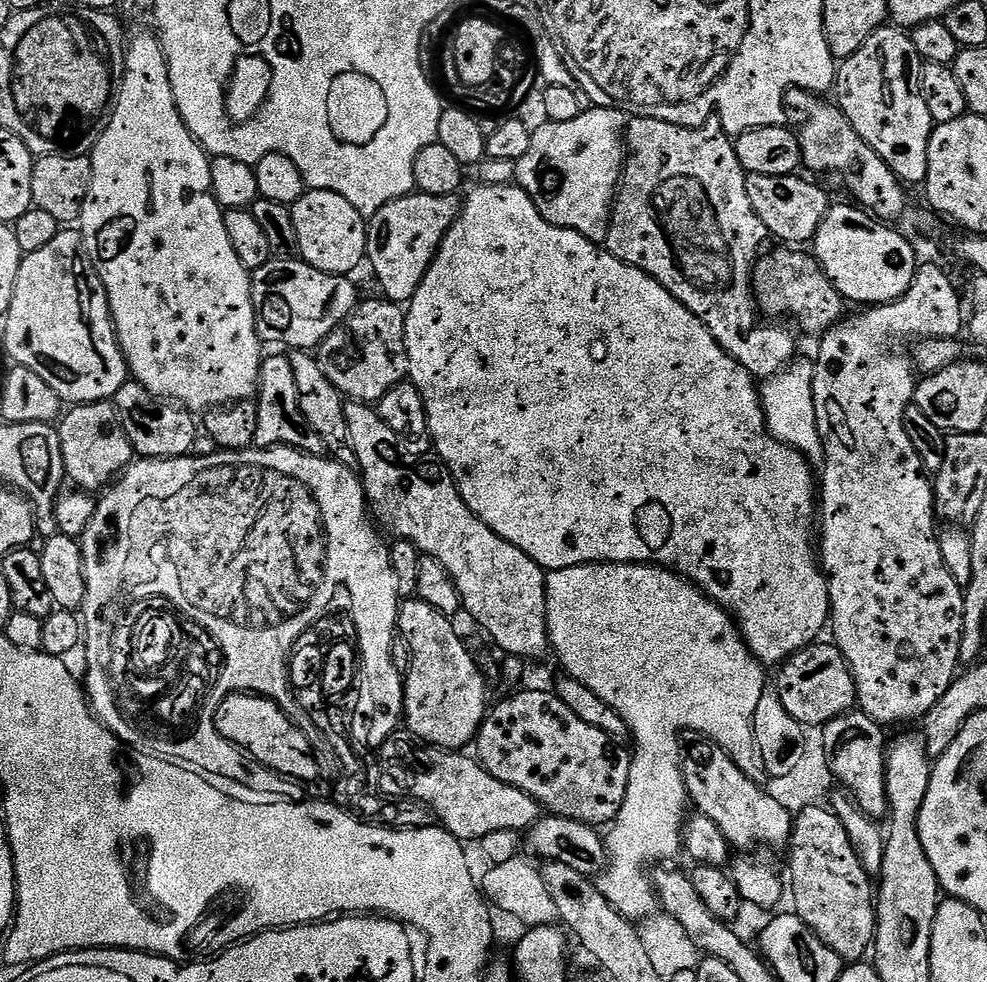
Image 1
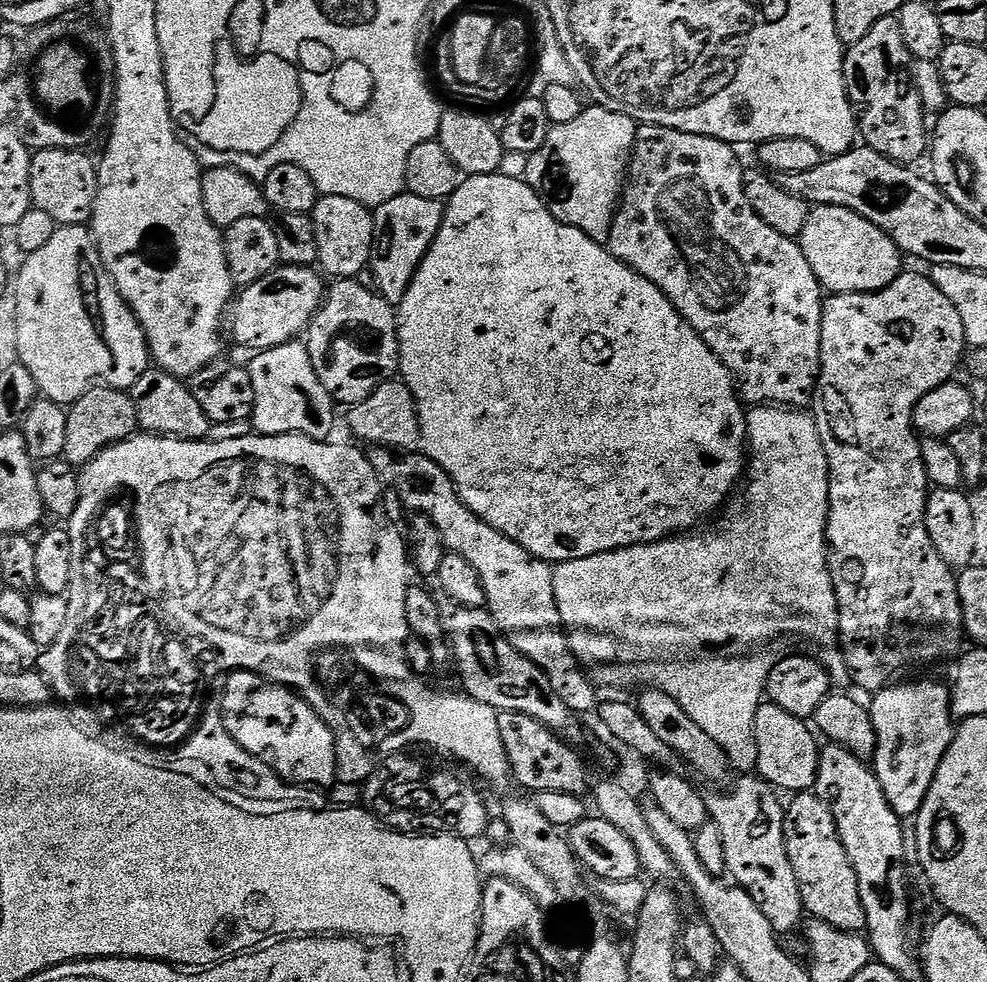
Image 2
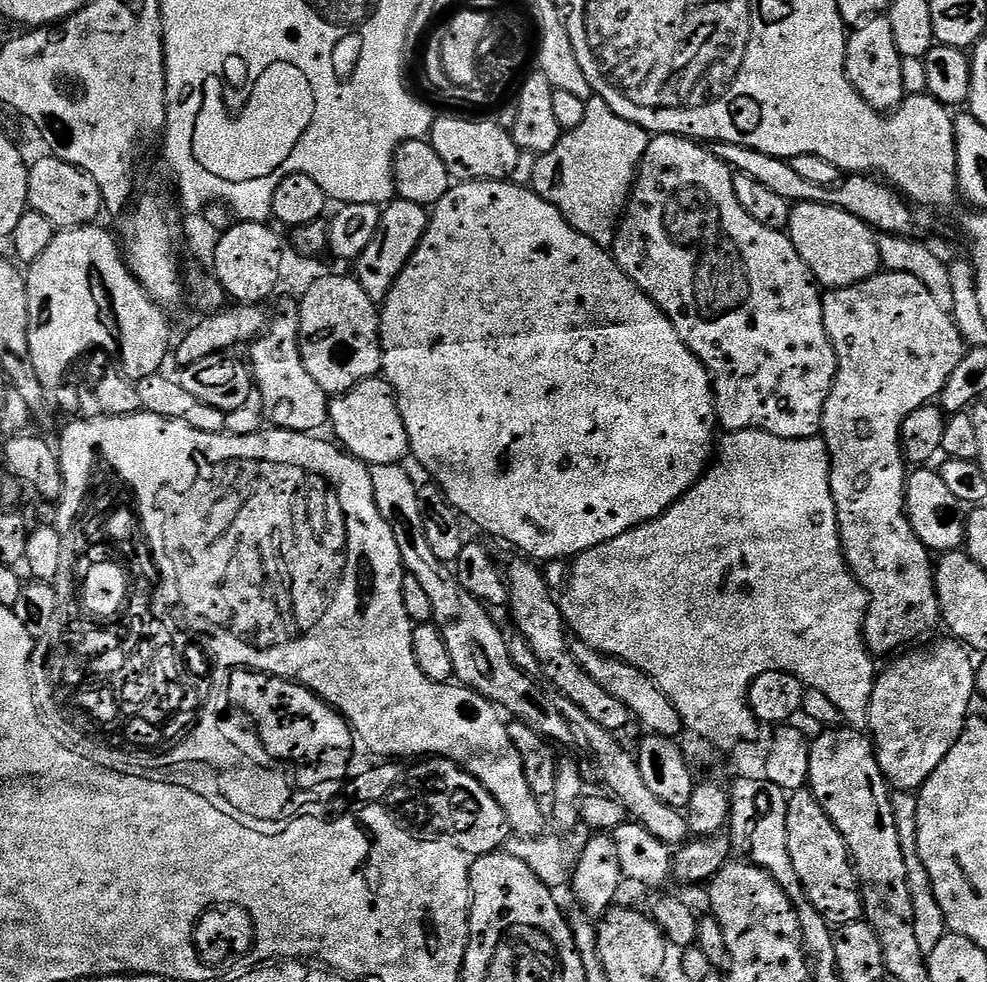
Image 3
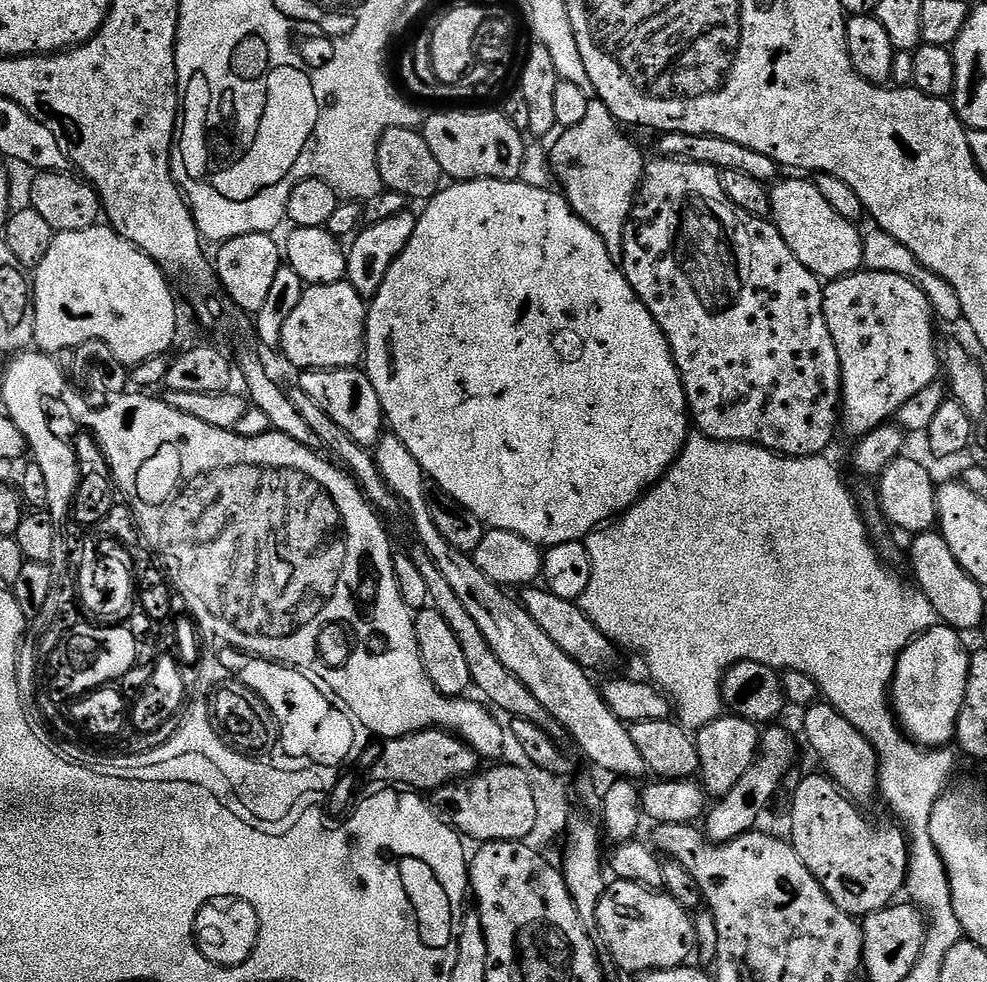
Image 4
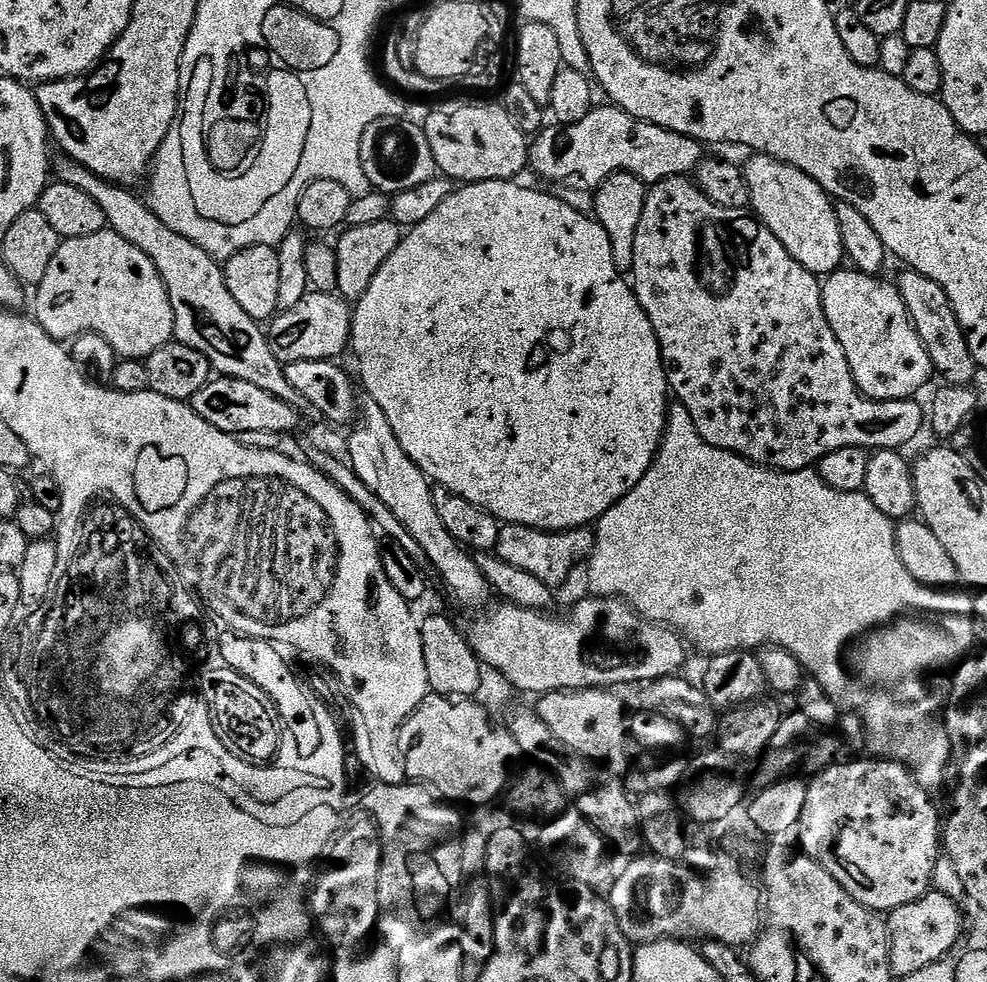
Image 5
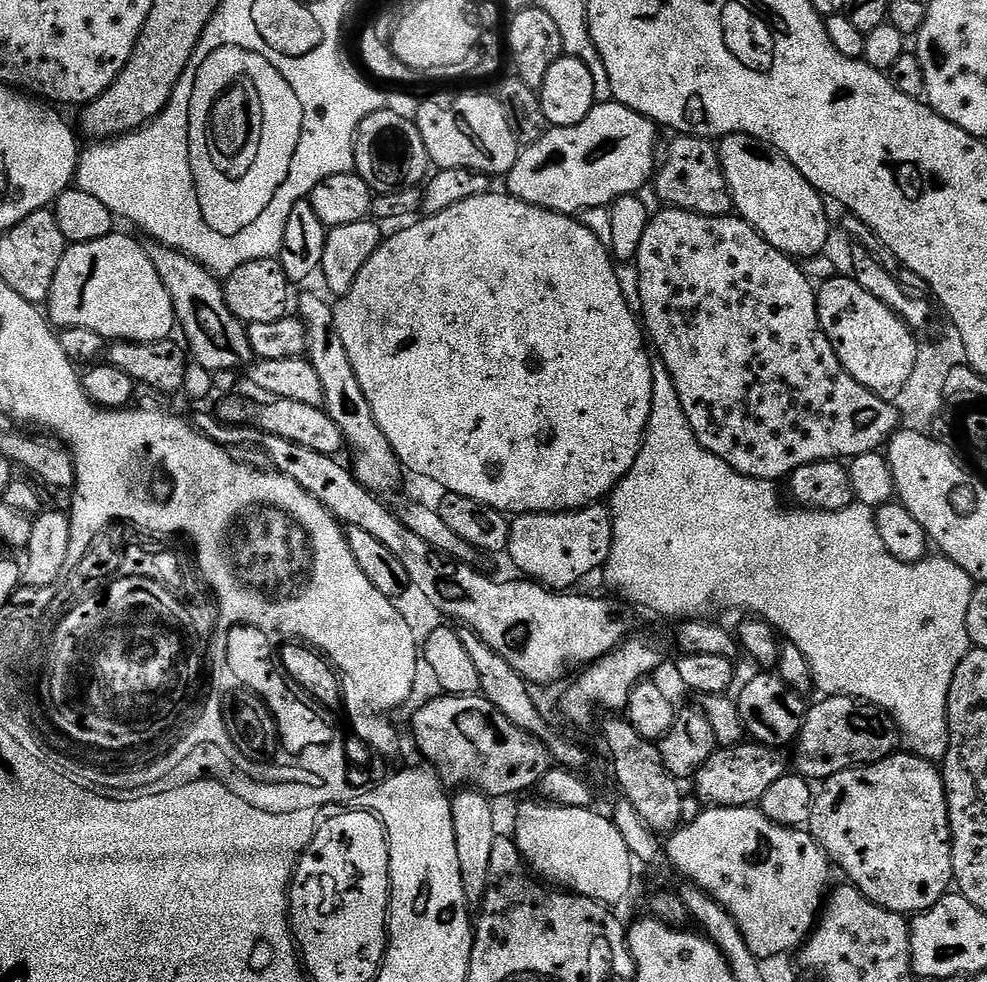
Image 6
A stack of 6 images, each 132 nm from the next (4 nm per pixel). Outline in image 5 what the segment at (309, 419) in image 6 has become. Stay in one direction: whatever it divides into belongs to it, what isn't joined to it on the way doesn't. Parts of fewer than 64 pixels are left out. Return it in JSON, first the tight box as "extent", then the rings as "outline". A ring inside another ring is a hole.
{"extent":[190,376,302,436],"outline":[[[221,376],[214,378],[203,387],[202,391],[192,396],[190,403],[199,417],[205,418],[206,422],[218,430],[232,435],[248,431],[272,431],[286,436],[297,428],[299,422],[302,422],[301,415],[286,402],[250,382],[239,379]]]}

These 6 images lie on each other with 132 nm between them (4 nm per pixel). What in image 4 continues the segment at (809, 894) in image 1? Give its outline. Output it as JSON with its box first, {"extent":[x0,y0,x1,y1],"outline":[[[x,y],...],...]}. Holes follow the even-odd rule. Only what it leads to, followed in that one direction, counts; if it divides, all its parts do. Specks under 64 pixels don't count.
{"extent":[792,775,908,918],"outline":[[[827,775],[808,776],[796,788],[792,796],[792,848],[802,858],[806,870],[826,890],[826,894],[846,914],[857,918],[869,916],[889,907],[901,895],[908,879],[908,837],[903,827],[875,828],[870,821],[864,820],[857,805],[837,788]]]}

